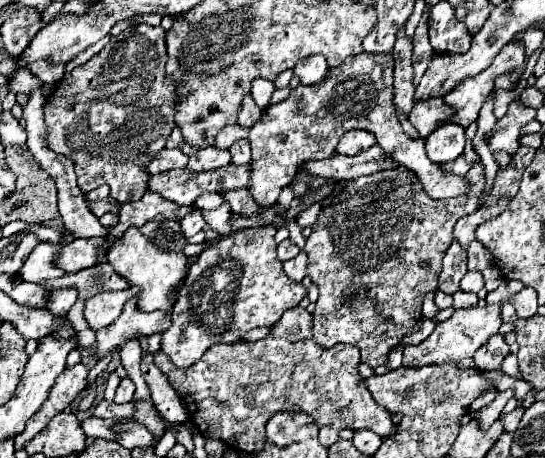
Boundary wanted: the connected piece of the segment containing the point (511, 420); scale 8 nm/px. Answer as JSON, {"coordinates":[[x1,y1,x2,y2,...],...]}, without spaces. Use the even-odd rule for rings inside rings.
{"coordinates":[[518,406,516,410,512,410,512,412,508,412,508,414,502,414,502,416,500,416,500,422,502,422,504,430,510,432,510,434,514,434,514,432,516,432,516,426,518,426,518,422,520,422,520,418,522,418,522,414,524,414,524,406]]}

